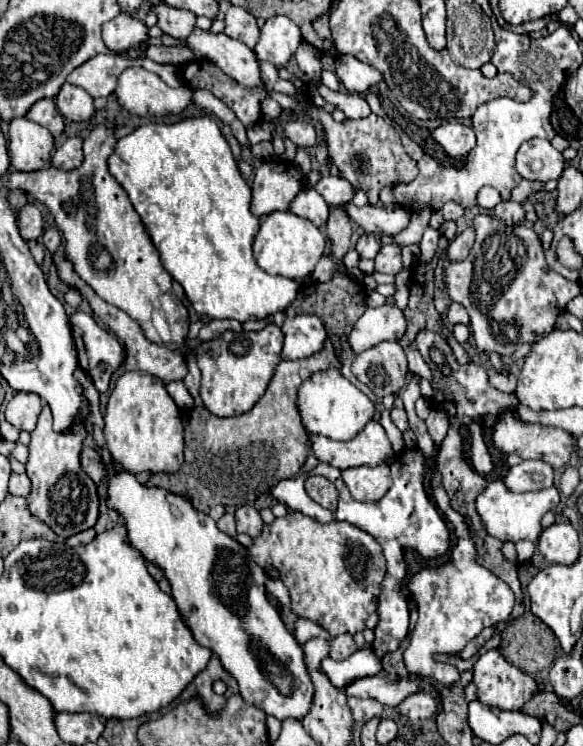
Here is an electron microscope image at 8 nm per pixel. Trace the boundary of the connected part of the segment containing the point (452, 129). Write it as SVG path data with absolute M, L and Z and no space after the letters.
M447 121L433 131L435 141L455 159L467 157L469 151L477 145L473 129L463 121Z

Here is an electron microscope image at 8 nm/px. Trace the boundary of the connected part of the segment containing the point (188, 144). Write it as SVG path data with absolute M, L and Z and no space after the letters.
M193 117L173 125L149 123L137 127L131 135L117 141L115 153L109 157L109 171L127 191L153 245L161 253L163 267L183 285L189 303L199 315L245 323L285 311L295 301L299 283L265 273L253 259L251 247L259 231L259 219L249 209L251 189L241 177L229 143L223 139L215 119Z

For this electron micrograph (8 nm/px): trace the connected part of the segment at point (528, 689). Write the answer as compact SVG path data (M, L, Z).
M491 649L483 653L475 665L473 665L473 683L477 687L477 699L489 707L497 707L503 711L517 711L527 703L535 693L535 679L523 671L519 671L515 665L511 665L499 649Z

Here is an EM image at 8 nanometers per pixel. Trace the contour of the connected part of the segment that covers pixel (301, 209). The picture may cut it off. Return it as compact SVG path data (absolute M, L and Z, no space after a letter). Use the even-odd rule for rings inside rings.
M305 187L291 203L291 213L309 219L317 227L323 227L329 217L329 205L313 187Z

